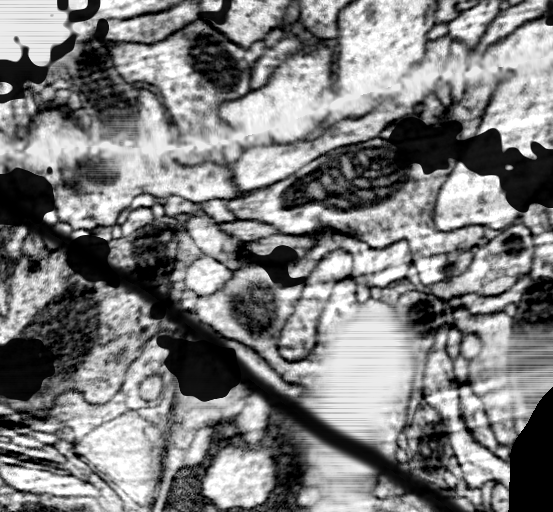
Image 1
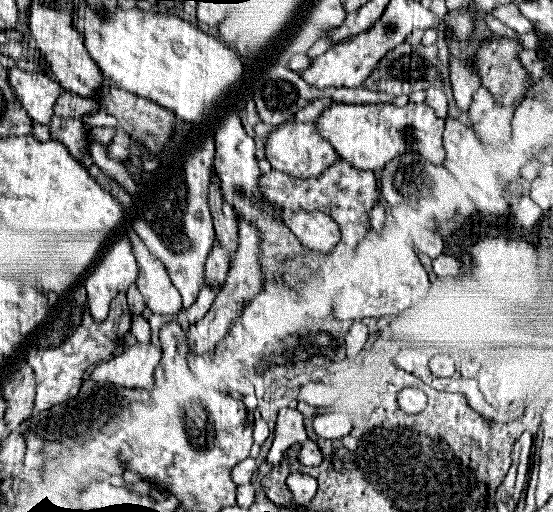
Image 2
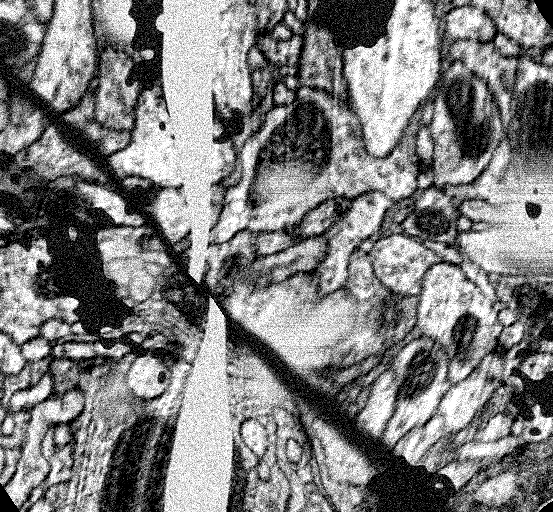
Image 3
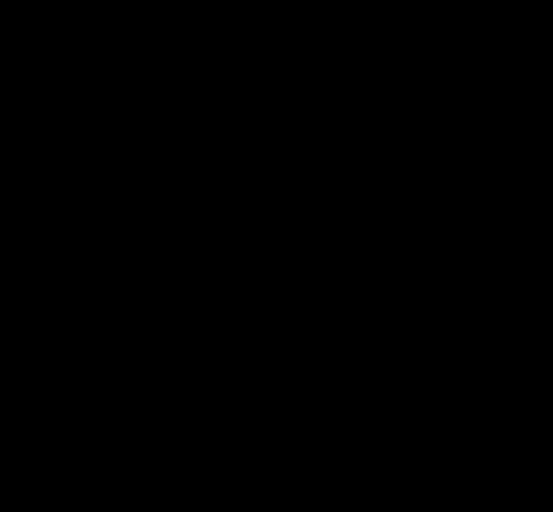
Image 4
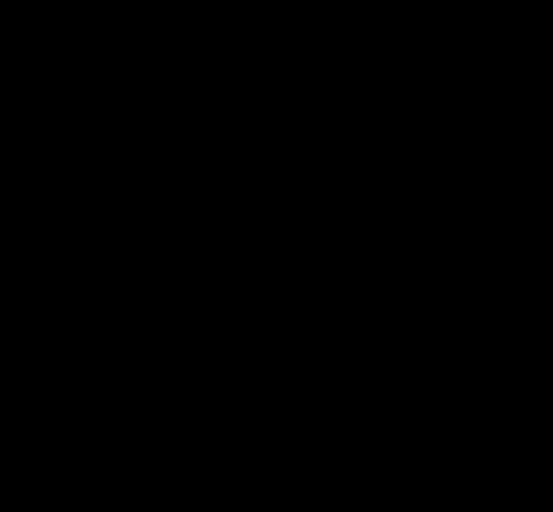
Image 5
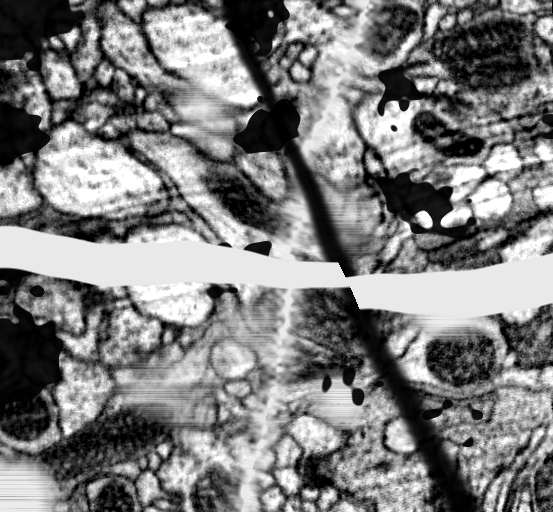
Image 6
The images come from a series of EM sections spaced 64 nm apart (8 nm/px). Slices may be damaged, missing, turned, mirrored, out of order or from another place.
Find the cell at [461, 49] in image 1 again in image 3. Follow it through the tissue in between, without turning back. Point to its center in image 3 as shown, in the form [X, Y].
[296, 0]

